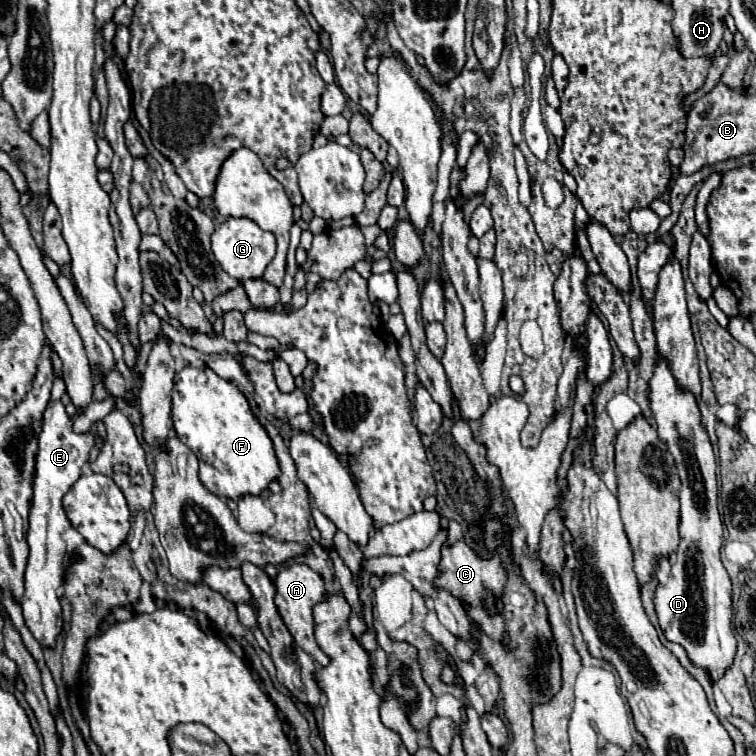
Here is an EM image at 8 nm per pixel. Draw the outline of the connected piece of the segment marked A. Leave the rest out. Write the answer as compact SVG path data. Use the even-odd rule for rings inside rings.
M292 564L292 566L288 566L288 570L278 572L274 584L276 584L276 606L278 606L278 612L280 612L286 628L290 630L294 642L306 654L310 654L318 666L328 666L330 658L320 650L320 646L314 640L314 626L316 624L314 624L314 618L312 618L314 606L328 598L324 580L314 570L310 570L306 564Z

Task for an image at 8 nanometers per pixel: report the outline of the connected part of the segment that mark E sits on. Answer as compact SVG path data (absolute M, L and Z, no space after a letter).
M50 402L44 412L44 426L40 434L40 446L36 456L36 482L34 482L34 502L32 502L32 518L28 528L28 544L30 558L26 564L26 582L24 596L18 600L22 606L24 622L32 636L42 644L42 648L54 648L56 640L62 632L62 610L56 596L56 588L64 580L64 556L66 542L62 534L72 528L68 516L62 506L64 494L70 486L82 476L82 468L88 462L88 454L94 446L92 434L74 434L72 422L62 406L62 402Z

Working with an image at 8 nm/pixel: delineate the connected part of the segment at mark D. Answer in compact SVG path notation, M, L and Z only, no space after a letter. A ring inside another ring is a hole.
M658 356L654 374L648 382L648 404L658 436L676 458L676 468L682 480L680 546L672 560L672 576L668 584L658 586L654 594L654 606L666 638L684 646L690 660L716 680L732 664L736 652L736 638L732 634L732 586L728 572L720 562L724 526L718 514L716 460L706 426L702 424L696 396L678 384L670 370L670 362L664 356Z

